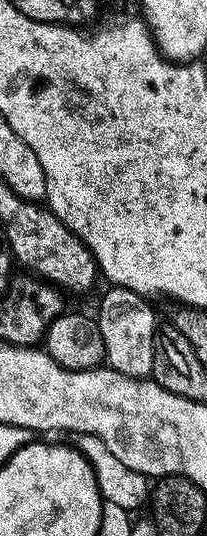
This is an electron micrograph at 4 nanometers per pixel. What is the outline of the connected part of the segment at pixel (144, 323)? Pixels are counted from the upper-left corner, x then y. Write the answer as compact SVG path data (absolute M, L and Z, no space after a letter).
M129 289L107 290L109 293L100 301L100 317L98 324L102 343L106 347L106 365L124 377L148 379L154 367L154 351L156 350L156 331L158 320L151 309L149 298L139 297Z

